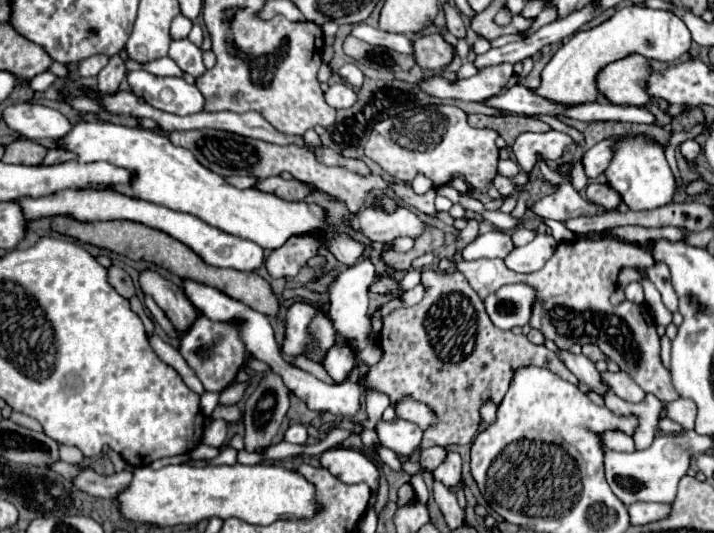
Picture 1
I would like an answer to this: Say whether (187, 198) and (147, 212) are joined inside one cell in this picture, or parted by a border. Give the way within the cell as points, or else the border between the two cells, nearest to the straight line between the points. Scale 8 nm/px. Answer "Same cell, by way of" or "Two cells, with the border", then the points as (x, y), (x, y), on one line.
Two cells, with the border (126, 195), (132, 199), (157, 203), (158, 205), (174, 209), (174, 211), (190, 213), (190, 215), (195, 215), (204, 221)

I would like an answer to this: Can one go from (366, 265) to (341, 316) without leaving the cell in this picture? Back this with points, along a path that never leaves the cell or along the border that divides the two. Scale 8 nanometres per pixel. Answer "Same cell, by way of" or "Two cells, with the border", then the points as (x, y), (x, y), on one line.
Same cell, by way of (350, 290)

